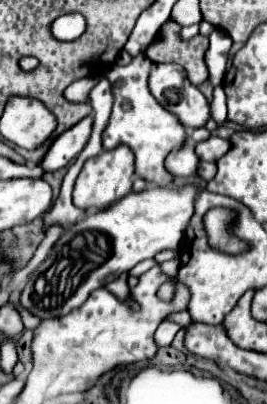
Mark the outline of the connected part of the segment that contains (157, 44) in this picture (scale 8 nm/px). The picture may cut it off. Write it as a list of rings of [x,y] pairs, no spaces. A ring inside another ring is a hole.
[[[166,21],[160,29],[158,39],[154,39],[148,49],[146,57],[154,63],[176,63],[183,67],[192,85],[200,85],[208,79],[208,67],[204,60],[208,39],[196,35],[192,41],[180,41],[178,37],[180,25],[176,21]]]

